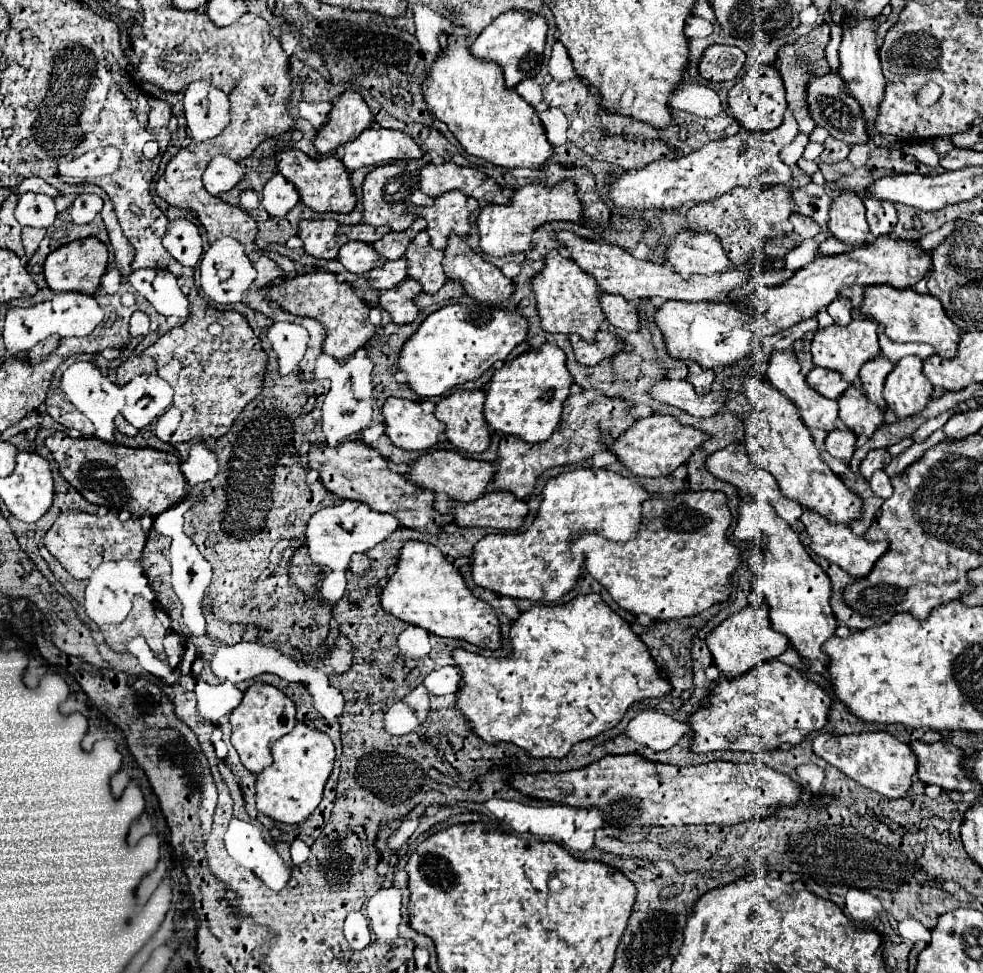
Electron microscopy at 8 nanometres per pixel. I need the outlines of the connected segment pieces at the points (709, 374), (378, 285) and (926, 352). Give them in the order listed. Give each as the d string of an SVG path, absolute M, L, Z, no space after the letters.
M689 361L689 373L687 373L685 381L689 381L699 395L705 395L705 393L711 391L713 377L715 377L715 371L705 371L697 363L691 363Z
M401 257L397 261L387 261L385 265L369 271L367 275L369 275L369 285L373 289L381 289L381 291L393 289L407 277L407 259Z
M879 335L879 347L881 347L881 353L885 357L889 357L893 363L899 361L901 357L905 357L905 355L917 355L921 359L927 359L927 357L935 355L931 345L923 345L923 343L895 343L887 335Z

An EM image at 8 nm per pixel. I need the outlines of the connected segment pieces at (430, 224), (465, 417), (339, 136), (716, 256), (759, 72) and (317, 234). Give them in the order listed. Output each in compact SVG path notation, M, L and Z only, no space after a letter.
M449 191L449 193L443 193L441 197L437 197L431 207L415 207L415 209L411 209L413 215L427 219L427 233L429 233L431 245L433 245L435 249L445 249L445 247L447 247L447 237L449 237L451 233L463 235L463 237L469 235L469 231L471 231L471 221L469 221L471 213L467 211L467 205L465 205L467 199L469 199L469 197L463 195L461 191Z
M457 389L437 403L435 415L445 423L449 441L463 453L483 453L489 447L491 431L483 417L483 391Z
M345 91L339 101L333 103L329 123L319 129L315 147L319 153L333 153L339 145L345 145L359 137L375 123L375 117L363 97L357 91Z
M677 233L667 249L667 259L673 271L681 277L691 277L695 273L713 275L731 267L731 261L727 261L719 237L715 237L713 233Z
M755 65L747 71L747 75L743 75L735 87L729 91L727 103L733 111L735 121L743 127L743 129L751 129L751 131L771 131L775 127L781 125L783 121L783 113L787 109L787 101L785 101L785 87L783 87L783 79L779 77L777 67L773 65Z
M321 219L321 221L301 221L299 223L299 237L303 239L303 249L311 257L321 259L337 259L337 253L341 249L341 243L345 243L345 237L337 235L337 221Z

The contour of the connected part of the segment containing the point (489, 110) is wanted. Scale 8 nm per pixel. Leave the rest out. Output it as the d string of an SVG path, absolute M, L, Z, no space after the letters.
M447 35L447 47L427 69L421 89L427 109L449 127L469 155L499 167L539 169L553 153L537 111L523 101L515 89L505 87L499 65L479 61L479 57L471 53L465 35Z

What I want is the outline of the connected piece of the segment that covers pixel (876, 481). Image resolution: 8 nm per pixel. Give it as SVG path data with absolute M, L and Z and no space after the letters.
M875 471L873 477L869 479L869 485L871 485L871 491L875 493L875 497L879 497L879 499L883 499L883 501L891 495L889 477L887 477L883 471Z

